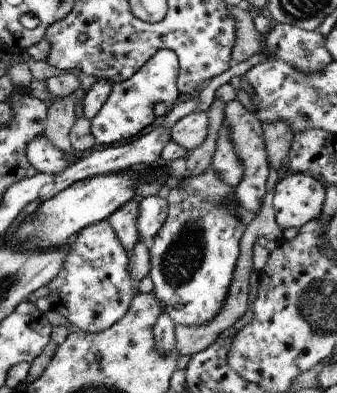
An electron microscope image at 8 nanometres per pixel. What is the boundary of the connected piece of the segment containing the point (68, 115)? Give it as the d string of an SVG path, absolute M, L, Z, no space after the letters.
M80 86L68 96L52 101L45 118L44 135L55 147L72 155L73 148L70 142L71 127L75 125L75 105L83 101L86 92Z

